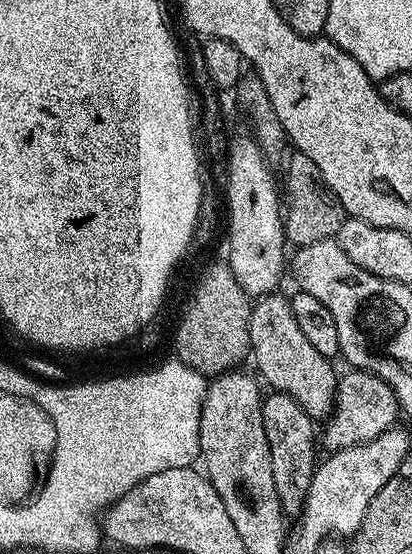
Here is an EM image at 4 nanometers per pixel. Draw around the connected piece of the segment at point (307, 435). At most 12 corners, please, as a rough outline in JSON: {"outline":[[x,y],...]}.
{"outline":[[287,392],[262,401],[287,517],[312,486],[316,421]]}

